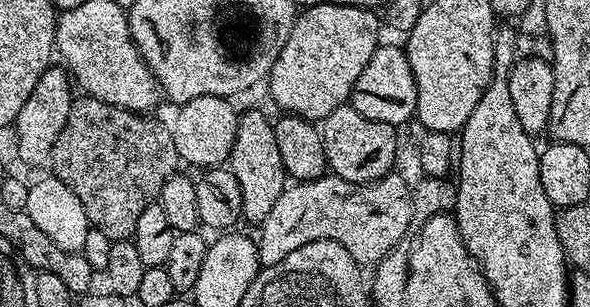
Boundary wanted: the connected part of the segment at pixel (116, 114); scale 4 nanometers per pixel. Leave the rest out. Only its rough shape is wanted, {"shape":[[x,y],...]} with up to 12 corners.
{"shape":[[78,96],[53,177],[130,240],[179,169],[169,125]]}

